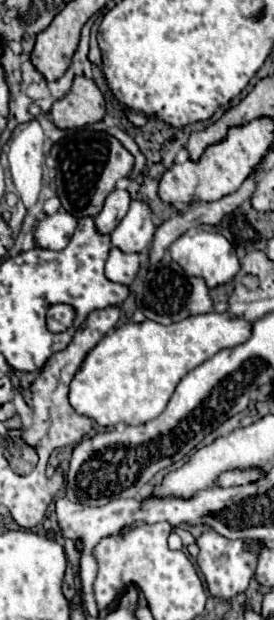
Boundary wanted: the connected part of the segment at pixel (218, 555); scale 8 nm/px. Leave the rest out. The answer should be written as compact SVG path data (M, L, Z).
M212 529L202 533L200 539L196 541L198 547L200 547L200 555L196 557L198 561L198 567L202 569L206 581L208 581L208 587L210 587L210 593L214 597L220 597L224 601L228 601L230 597L238 595L238 593L244 593L244 589L248 587L248 581L250 577L254 575L256 571L256 559L258 559L258 545L254 543L248 543L250 549L244 549L244 541L230 541L218 533L214 533Z

